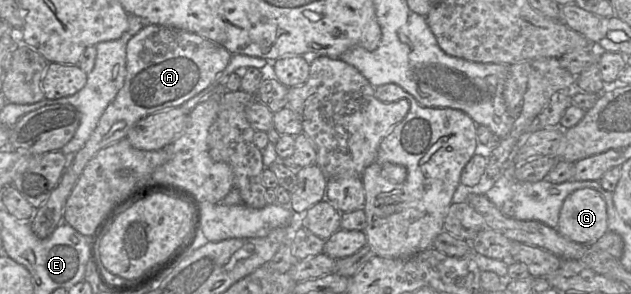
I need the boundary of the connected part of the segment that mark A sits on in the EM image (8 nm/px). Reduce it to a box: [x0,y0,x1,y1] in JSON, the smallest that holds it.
[30,24,231,239]

